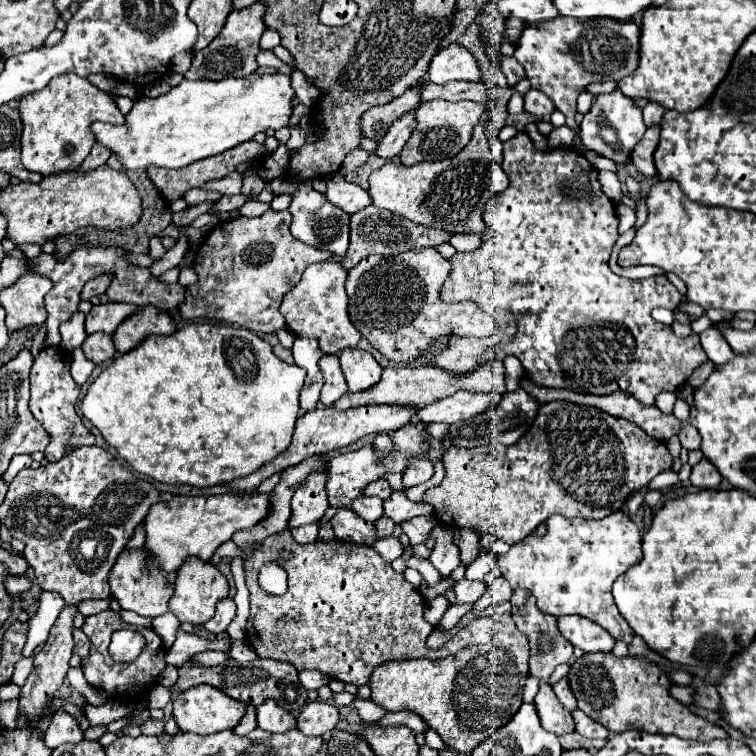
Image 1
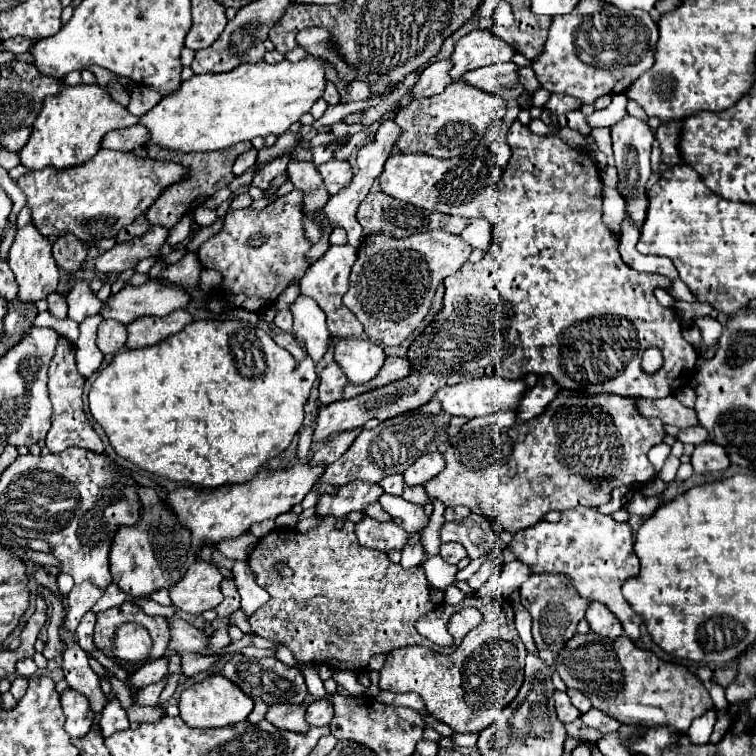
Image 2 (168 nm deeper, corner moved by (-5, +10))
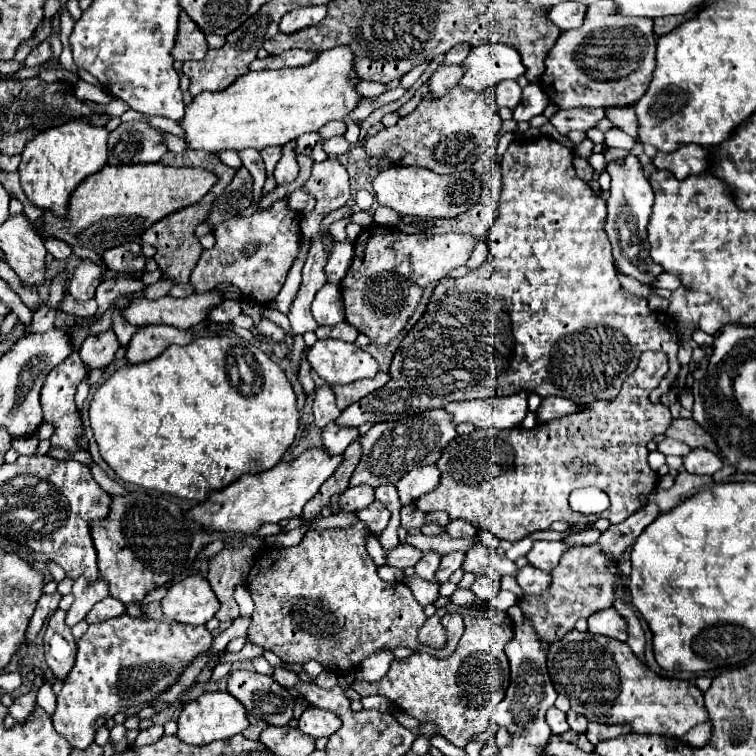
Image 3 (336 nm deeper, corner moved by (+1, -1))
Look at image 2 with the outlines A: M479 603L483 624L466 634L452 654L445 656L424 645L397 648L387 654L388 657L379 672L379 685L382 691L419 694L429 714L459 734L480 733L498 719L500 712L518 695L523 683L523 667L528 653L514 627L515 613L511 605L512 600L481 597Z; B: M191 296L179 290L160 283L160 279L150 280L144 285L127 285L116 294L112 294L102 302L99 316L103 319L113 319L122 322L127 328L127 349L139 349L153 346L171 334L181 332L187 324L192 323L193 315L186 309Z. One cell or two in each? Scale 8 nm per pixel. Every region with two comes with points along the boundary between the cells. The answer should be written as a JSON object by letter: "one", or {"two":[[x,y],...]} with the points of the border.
{"A":"one","B":{"two":[[185,309],[174,309],[166,315],[142,315],[126,325]]}}

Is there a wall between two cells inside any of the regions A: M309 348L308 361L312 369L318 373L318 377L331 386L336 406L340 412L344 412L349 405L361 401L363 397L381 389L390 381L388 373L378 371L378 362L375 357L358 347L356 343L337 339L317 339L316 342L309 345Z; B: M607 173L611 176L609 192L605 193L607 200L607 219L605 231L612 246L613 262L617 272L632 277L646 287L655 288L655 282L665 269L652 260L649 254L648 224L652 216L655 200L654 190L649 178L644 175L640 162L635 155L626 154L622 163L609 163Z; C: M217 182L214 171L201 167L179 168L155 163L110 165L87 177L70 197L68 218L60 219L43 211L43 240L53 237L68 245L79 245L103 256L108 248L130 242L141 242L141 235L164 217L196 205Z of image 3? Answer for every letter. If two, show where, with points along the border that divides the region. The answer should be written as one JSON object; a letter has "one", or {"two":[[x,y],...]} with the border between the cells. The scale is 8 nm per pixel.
{"A":{"two":[[379,372],[370,377],[331,386]]},"B":"one","C":"one"}

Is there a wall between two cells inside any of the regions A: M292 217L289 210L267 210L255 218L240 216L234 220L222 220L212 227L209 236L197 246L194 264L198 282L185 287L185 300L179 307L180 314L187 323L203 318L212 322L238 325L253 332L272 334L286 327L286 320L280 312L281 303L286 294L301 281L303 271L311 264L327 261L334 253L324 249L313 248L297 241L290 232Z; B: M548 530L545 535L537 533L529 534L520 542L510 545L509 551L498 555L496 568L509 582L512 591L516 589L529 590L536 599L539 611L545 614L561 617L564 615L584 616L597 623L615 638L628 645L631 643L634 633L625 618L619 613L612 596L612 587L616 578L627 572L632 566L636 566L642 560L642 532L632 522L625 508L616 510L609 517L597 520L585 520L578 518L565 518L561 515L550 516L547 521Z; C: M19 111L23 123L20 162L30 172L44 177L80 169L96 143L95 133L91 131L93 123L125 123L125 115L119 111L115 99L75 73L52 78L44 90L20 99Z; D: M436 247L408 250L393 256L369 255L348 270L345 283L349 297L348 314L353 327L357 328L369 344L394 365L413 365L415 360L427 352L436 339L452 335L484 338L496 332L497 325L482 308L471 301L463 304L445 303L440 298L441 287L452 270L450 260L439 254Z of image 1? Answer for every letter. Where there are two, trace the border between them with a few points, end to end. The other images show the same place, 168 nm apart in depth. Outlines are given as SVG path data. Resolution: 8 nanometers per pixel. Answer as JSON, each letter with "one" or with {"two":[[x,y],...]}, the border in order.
{"A":"one","B":"one","C":"one","D":"one"}

